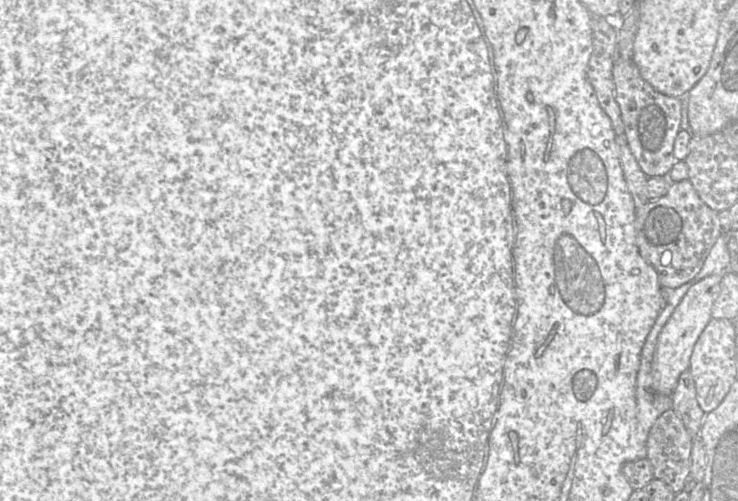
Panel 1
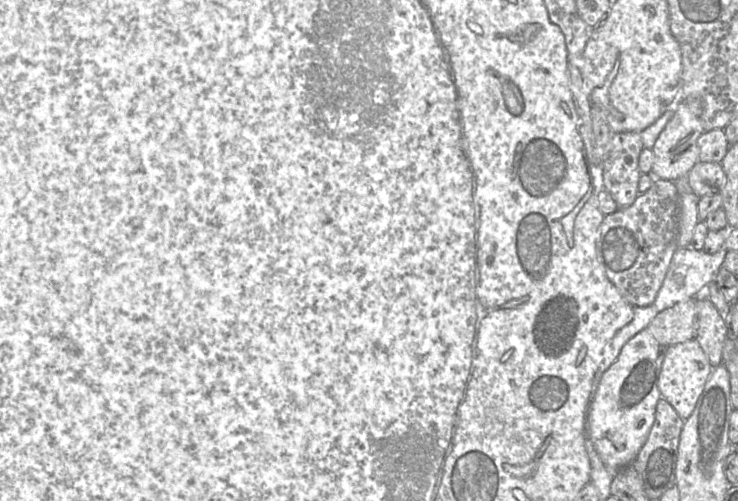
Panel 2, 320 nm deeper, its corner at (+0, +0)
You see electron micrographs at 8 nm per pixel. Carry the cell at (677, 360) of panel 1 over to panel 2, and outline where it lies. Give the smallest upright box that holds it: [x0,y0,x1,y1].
[584,328,665,471]

